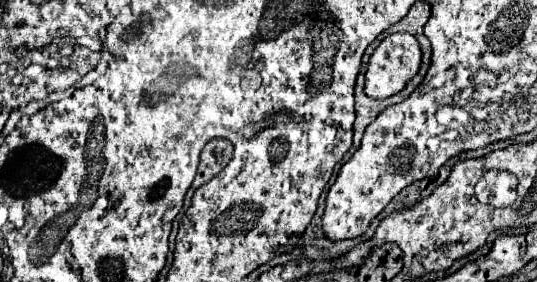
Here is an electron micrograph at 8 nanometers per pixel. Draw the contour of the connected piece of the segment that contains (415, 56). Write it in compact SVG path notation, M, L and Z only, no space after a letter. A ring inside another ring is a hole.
M399 32L399 34L391 34L387 36L379 46L377 50L371 54L371 60L369 60L369 68L365 72L365 94L369 98L375 98L375 100L385 100L393 94L399 94L407 82L419 72L419 66L421 66L421 48L419 48L419 42L407 34L407 32Z

